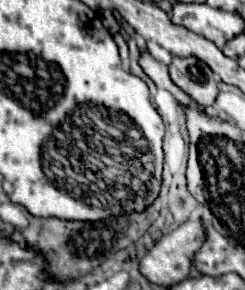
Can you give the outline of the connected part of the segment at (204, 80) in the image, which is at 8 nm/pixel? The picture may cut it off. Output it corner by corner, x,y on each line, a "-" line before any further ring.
174,57
170,69
172,81
200,107
210,107
218,97
218,83
212,69
194,57

